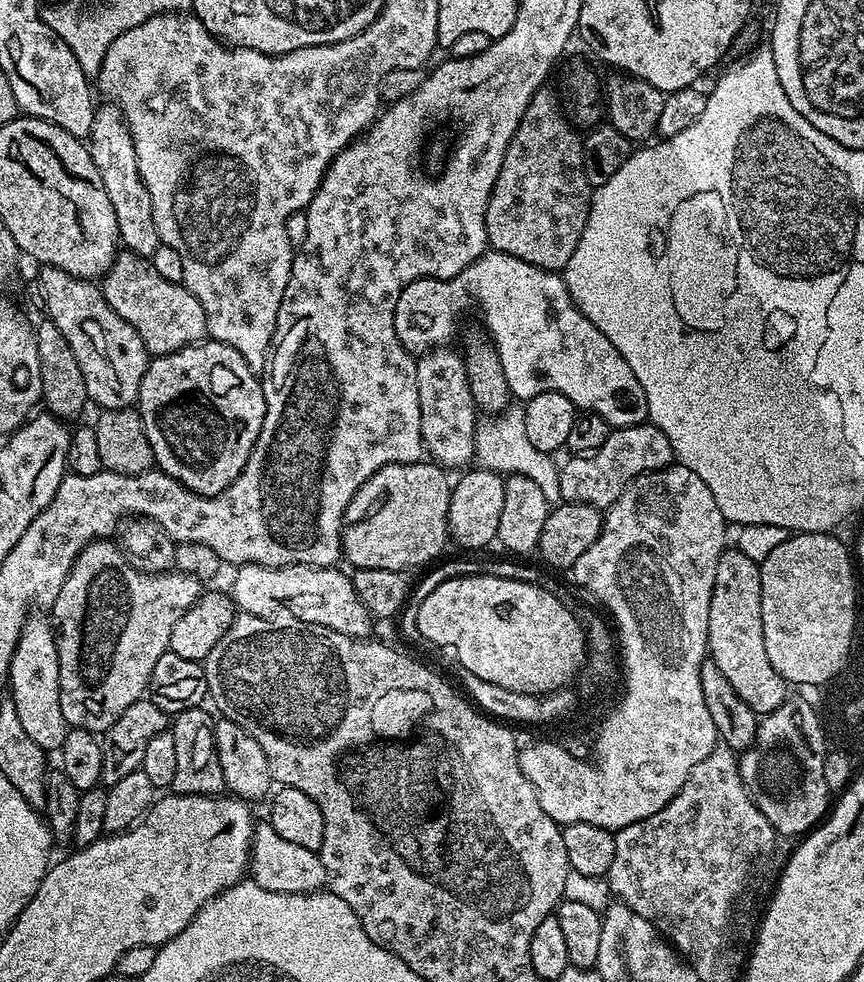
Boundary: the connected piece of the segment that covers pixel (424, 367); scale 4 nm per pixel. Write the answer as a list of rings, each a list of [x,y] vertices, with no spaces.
[[[436,346],[423,353],[416,362],[416,377],[420,437],[424,439],[427,455],[432,455],[429,457],[445,469],[453,470],[452,468],[460,467],[463,469],[473,463],[476,454],[478,409],[470,394],[463,355],[459,351],[447,352],[446,349],[444,346]]]

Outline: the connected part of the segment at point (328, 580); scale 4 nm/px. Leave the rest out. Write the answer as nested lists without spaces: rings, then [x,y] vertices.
[[[242,564],[235,569],[230,595],[233,605],[246,616],[271,618],[285,612],[302,622],[314,622],[347,636],[367,637],[373,623],[368,608],[358,598],[351,575],[340,570],[336,566],[316,568],[313,564],[287,564],[281,568]]]

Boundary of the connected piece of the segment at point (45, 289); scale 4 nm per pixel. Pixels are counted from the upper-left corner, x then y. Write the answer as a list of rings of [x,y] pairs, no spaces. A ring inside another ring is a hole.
[[[41,267],[39,283],[42,285],[43,303],[42,308],[46,311],[47,319],[52,320],[54,326],[62,332],[62,337],[70,344],[74,357],[78,360],[78,367],[82,370],[85,378],[88,400],[97,404],[97,409],[107,410],[109,408],[130,408],[139,401],[142,378],[148,369],[150,353],[138,338],[138,330],[130,326],[106,302],[103,291],[93,281],[80,280],[76,276],[66,274],[66,270],[57,268]]]

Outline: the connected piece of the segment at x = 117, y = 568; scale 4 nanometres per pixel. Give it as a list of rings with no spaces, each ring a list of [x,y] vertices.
[[[111,539],[85,546],[50,609],[60,663],[62,718],[68,727],[103,734],[129,706],[145,699],[154,662],[168,651],[174,622],[201,595],[201,581],[189,572],[140,572]]]

